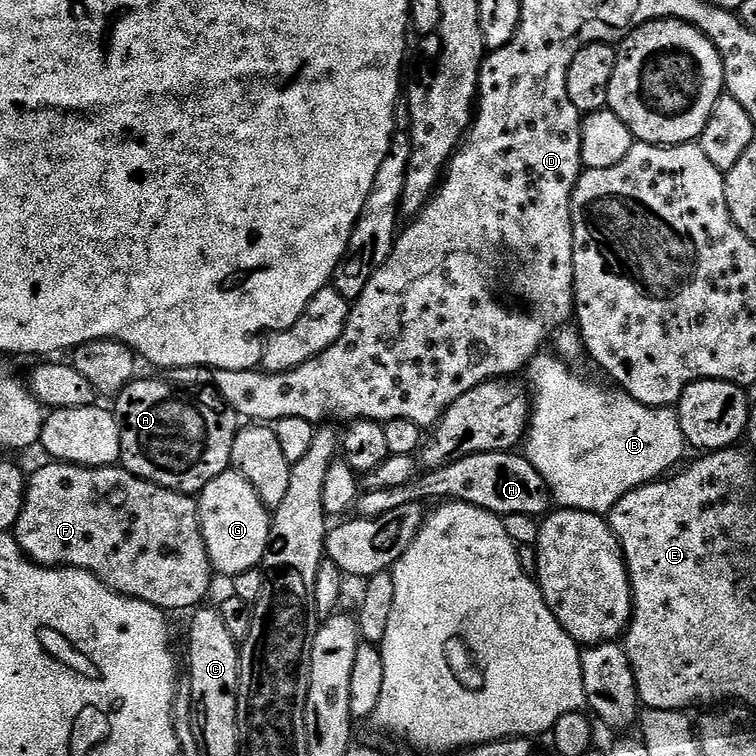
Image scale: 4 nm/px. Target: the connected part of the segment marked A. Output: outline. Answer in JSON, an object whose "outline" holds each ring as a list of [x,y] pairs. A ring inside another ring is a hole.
{"outline":[[[133,380],[114,400],[120,422],[119,463],[130,474],[163,488],[200,493],[218,474],[229,471],[232,463],[238,417],[233,408],[219,407],[203,404],[172,382]]]}

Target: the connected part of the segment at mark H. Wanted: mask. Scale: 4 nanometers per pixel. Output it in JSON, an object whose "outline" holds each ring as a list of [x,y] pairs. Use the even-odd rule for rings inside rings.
{"outline":[[[513,450],[470,454],[441,468],[425,471],[419,478],[406,482],[406,486],[361,491],[360,497],[356,499],[355,515],[378,518],[382,514],[390,514],[390,510],[398,510],[398,506],[428,502],[428,499],[439,501],[441,498],[451,498],[485,508],[486,511],[501,518],[510,514],[543,517],[553,507],[552,492],[548,489],[543,474],[540,473],[543,471],[533,464],[527,455],[519,456],[518,453],[519,451]]]}

